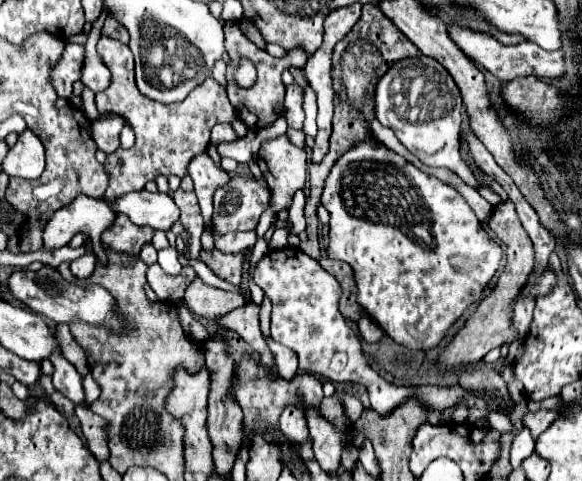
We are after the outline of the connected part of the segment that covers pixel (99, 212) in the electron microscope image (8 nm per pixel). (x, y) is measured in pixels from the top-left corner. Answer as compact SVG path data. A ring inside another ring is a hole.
M79 195L65 209L59 209L43 229L43 249L53 251L71 241L75 233L87 233L93 241L93 249L103 265L107 264L107 255L102 248L101 233L111 227L115 221L113 211L103 205L101 199L91 199Z

